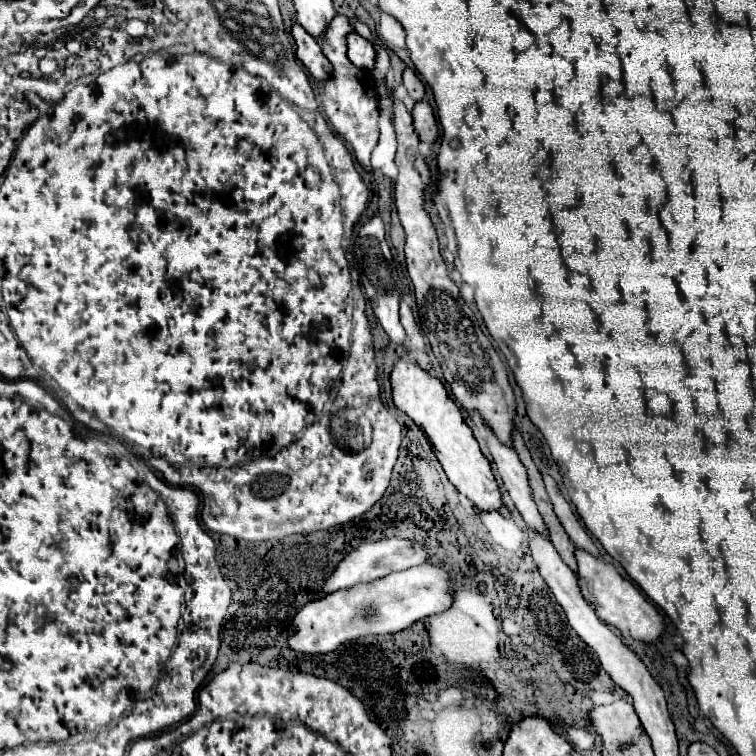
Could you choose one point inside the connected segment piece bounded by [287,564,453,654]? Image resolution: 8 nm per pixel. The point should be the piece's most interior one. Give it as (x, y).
(385, 606)

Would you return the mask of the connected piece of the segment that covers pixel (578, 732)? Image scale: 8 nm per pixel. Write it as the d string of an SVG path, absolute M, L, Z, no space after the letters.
M563 726L563 728L565 728L565 732L567 732L569 742L571 742L579 752L583 752L583 750L591 750L591 748L595 746L595 738L593 738L593 734L591 734L589 730L567 728L567 726Z

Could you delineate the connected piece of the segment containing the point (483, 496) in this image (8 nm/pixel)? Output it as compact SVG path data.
M401 358L395 362L395 368L391 372L391 386L393 386L395 406L401 412L405 412L409 418L413 418L419 424L419 428L427 434L449 482L463 496L467 496L479 510L497 512L503 506L503 500L501 500L501 492L499 492L497 480L493 476L491 464L479 450L479 444L477 444L471 428L465 424L461 410L451 400L447 388L435 376L421 370L409 358Z

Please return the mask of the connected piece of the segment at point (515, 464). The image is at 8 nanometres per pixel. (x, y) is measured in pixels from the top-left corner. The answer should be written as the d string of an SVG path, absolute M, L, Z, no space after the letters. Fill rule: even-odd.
M489 432L489 450L491 450L493 460L497 464L501 480L503 480L511 500L515 502L519 514L527 522L527 526L533 532L549 538L549 530L547 530L547 526L545 526L545 522L537 510L533 496L531 496L527 470L523 468L517 452L513 448L507 448L505 444L499 444L499 440L495 440L495 436L491 432Z

